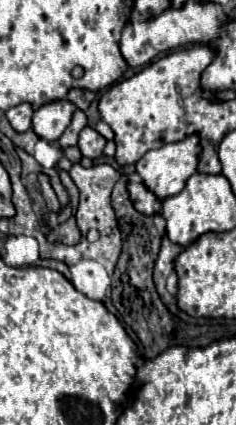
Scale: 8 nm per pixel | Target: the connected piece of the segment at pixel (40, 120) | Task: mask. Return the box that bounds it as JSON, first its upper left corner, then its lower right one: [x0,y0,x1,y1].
[33,99,77,141]

